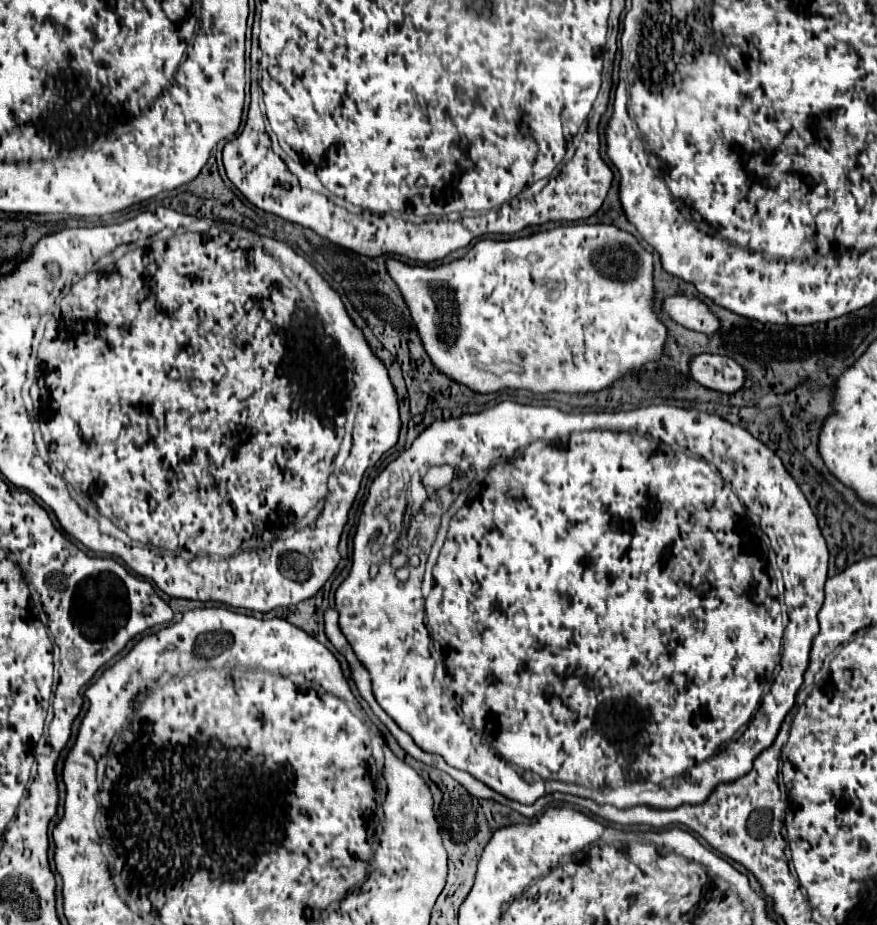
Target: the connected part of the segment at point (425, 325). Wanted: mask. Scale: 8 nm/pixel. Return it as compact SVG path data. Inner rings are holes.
M577 223L577 225L561 225L549 231L531 233L527 237L509 239L509 241L495 241L495 239L481 239L477 241L467 255L461 259L455 259L451 263L443 263L437 267L419 267L419 265L407 265L397 259L387 261L387 269L393 277L393 281L399 285L399 291L411 311L415 329L419 333L419 339L423 343L425 353L429 355L433 367L449 377L451 381L457 381L465 387L469 387L475 393L495 393L499 389L525 389L531 393L571 393L571 395L585 395L585 393L599 393L607 387L611 387L615 381L637 375L637 371L647 361L659 361L665 353L665 341L667 341L667 327L659 319L659 315L653 309L655 301L655 283L653 283L653 253L647 251L639 239L635 239L631 233L607 225L607 223Z

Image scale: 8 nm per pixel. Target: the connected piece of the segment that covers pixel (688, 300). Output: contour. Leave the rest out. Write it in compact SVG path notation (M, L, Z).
M667 297L665 311L683 327L695 329L701 333L717 333L721 329L721 321L711 313L711 309L697 297Z

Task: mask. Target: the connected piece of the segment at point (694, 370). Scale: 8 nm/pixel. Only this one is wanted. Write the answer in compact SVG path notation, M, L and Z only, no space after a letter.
M703 353L691 361L691 377L703 387L721 393L735 393L743 387L747 373L731 357Z

